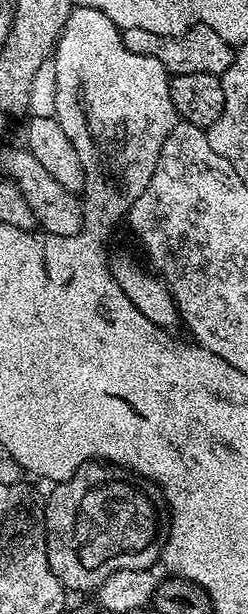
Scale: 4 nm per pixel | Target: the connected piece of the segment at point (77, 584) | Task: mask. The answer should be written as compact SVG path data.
M91 462L82 465L78 469L78 475L73 476L70 480L64 480L53 485L54 493L50 496L50 501L45 501L44 507L46 509L46 549L48 550L48 562L50 563L50 569L56 574L56 578L61 582L62 587L74 592L90 592L93 593L99 589L106 579L112 575L113 572L130 570L139 570L135 564L128 564L128 562L110 562L106 564L104 568L104 574L100 574L96 578L96 572L94 574L86 574L84 568L80 564L76 564L70 556L70 548L74 548L74 540L76 540L76 532L74 532L74 508L76 504L80 502L80 498L84 496L86 488L90 488L90 484L96 484L96 482L102 482L104 478L108 476L127 476L128 472L125 468L117 467L113 464L107 464L105 462Z

